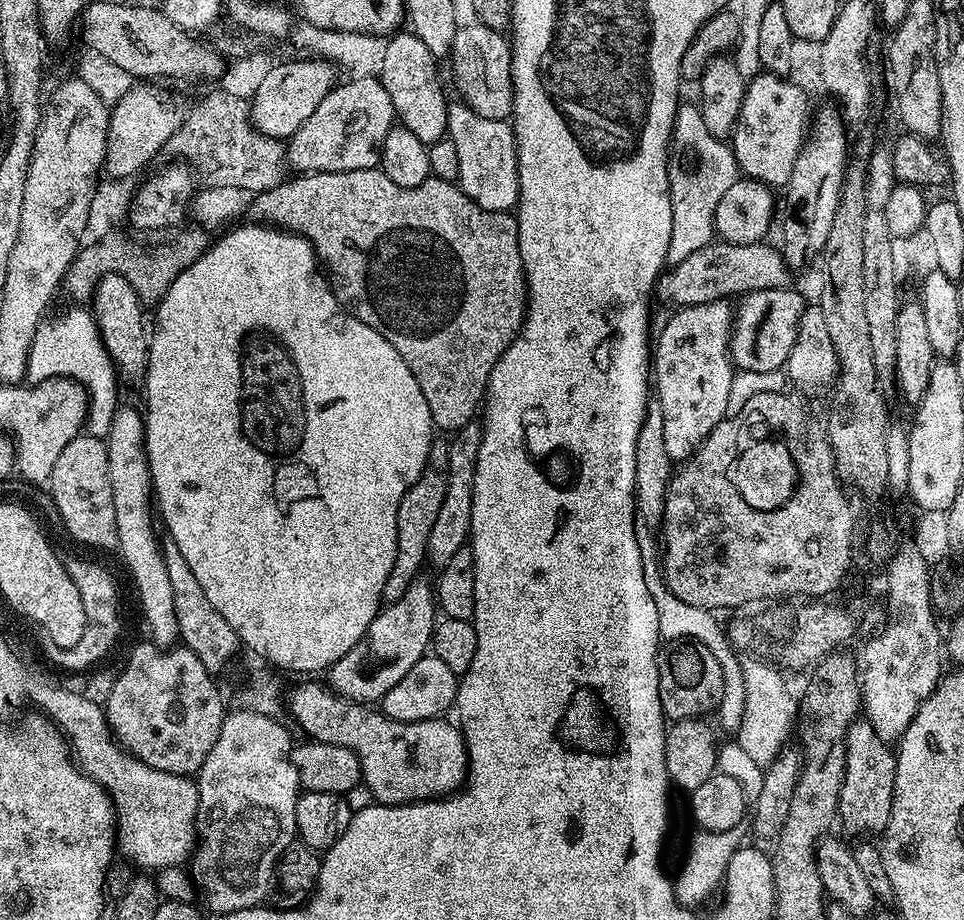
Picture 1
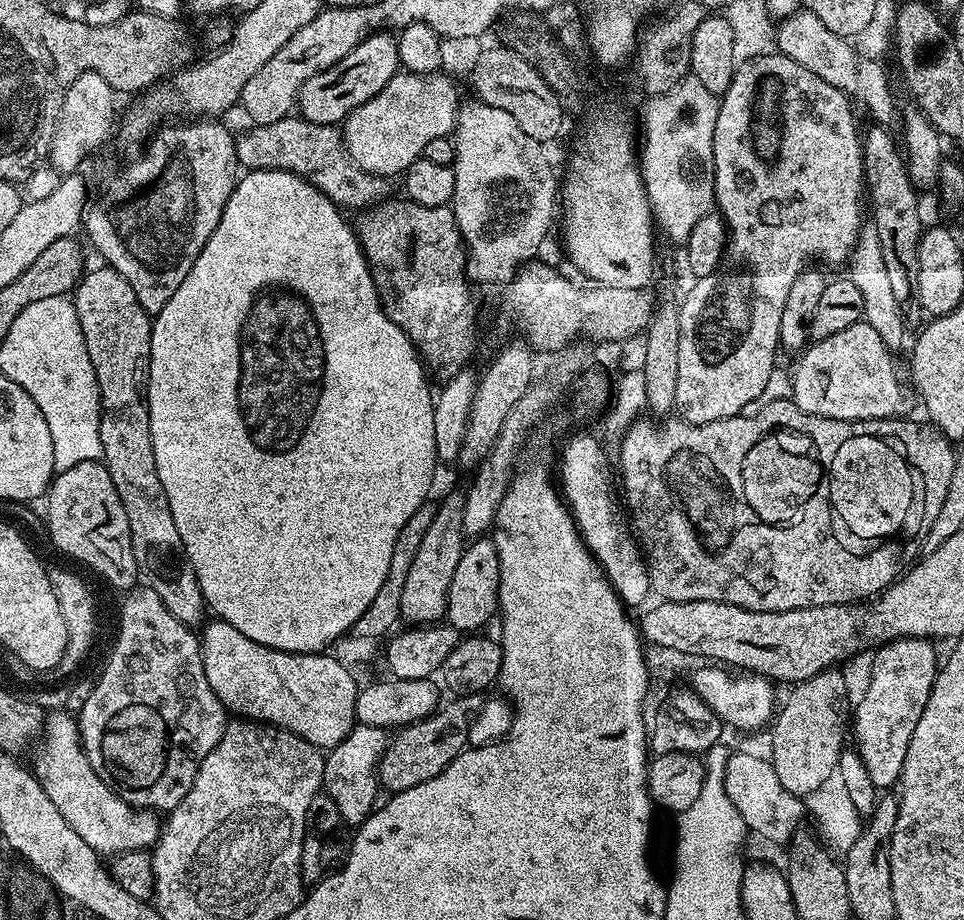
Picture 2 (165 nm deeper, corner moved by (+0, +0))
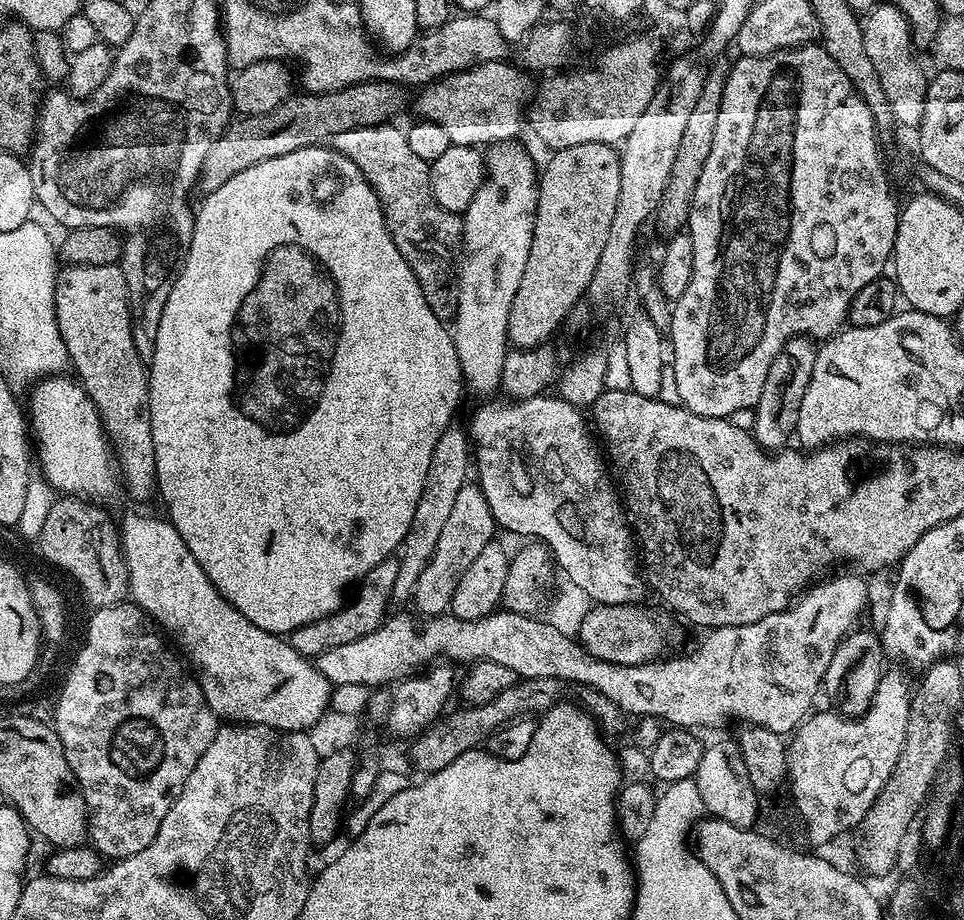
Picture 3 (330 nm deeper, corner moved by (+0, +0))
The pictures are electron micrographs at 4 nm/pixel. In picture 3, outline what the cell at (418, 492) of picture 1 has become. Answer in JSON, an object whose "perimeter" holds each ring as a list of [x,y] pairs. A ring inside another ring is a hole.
{"perimeter":[[[389,558],[378,562],[378,566],[371,568],[359,581],[355,589],[356,597],[351,597],[350,602],[345,603],[334,614],[326,618],[318,618],[318,622],[306,622],[306,626],[298,626],[290,634],[290,642],[298,654],[309,658],[321,656],[326,650],[334,650],[334,646],[346,646],[346,642],[358,642],[358,638],[366,638],[374,630],[378,630],[389,615],[388,604],[393,603],[392,591],[394,582],[398,578],[399,559]]]}

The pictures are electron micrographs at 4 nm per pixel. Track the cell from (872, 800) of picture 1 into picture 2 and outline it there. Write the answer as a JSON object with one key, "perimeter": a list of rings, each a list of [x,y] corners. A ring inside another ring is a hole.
{"perimeter":[[[909,638],[907,640],[890,640],[875,649],[872,657],[873,673],[870,687],[863,696],[862,702],[854,706],[850,716],[850,736],[856,739],[855,752],[861,756],[873,786],[877,790],[892,790],[897,787],[902,766],[906,762],[906,750],[910,750],[910,738],[914,734],[914,726],[918,726],[918,718],[922,718],[922,710],[930,698],[930,690],[936,681],[938,656],[931,639]]]}

